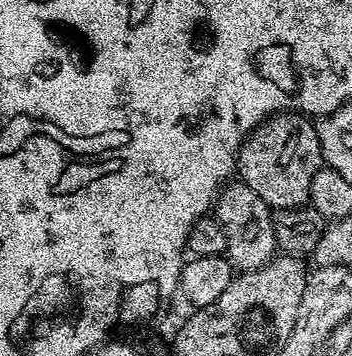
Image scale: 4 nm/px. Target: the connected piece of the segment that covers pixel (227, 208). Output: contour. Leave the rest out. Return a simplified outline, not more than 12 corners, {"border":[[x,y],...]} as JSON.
{"border":[[245,183],[216,196],[214,218],[237,272],[278,251],[273,208]]}

